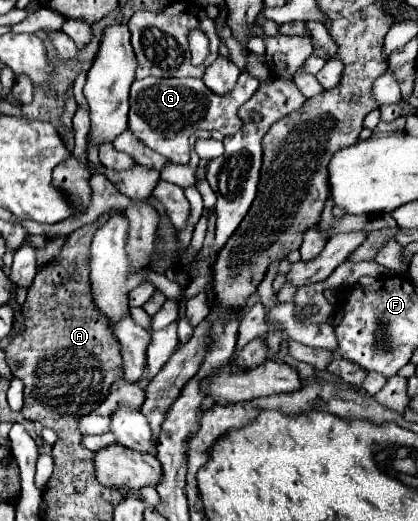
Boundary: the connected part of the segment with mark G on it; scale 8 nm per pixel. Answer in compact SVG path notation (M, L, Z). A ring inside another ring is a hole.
M240 74L236 88L226 96L210 92L198 78L148 76L144 80L134 80L130 88L128 126L140 140L146 142L146 146L172 162L184 164L190 160L188 138L196 130L220 130L224 136L232 136L242 128L238 108L252 98L256 88L258 80L250 74Z

